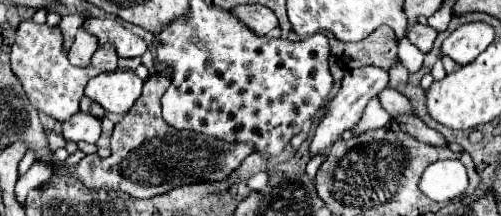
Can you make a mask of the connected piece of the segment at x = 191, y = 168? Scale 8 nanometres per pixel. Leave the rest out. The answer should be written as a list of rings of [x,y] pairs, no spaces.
[[[153,72],[145,80],[143,92],[133,108],[113,128],[113,154],[109,158],[99,158],[97,154],[85,156],[73,170],[73,176],[89,188],[125,190],[135,198],[153,198],[189,182],[221,182],[255,152],[255,146],[249,142],[223,142],[193,130],[175,130],[167,126],[161,118],[161,96],[169,84],[169,72]]]

